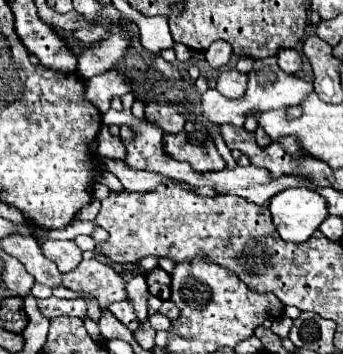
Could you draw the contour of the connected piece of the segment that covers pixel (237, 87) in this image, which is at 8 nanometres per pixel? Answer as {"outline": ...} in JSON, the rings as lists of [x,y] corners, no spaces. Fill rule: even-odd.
{"outline":[[[237,69],[221,71],[217,77],[217,91],[225,97],[243,97],[243,91],[247,89],[247,75],[239,73]]]}

